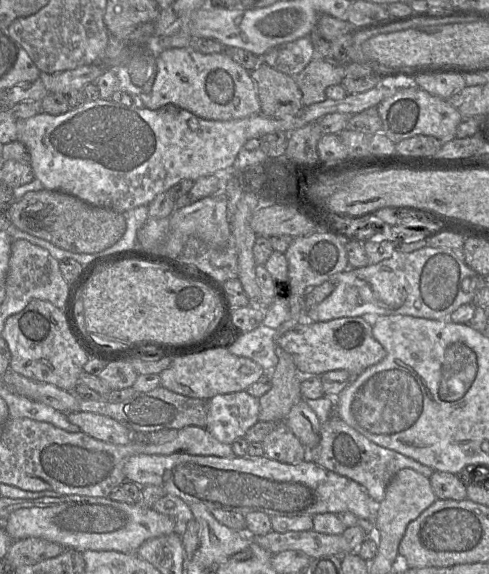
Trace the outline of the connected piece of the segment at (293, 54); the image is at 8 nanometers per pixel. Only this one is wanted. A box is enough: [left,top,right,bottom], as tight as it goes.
[260,36,315,76]

